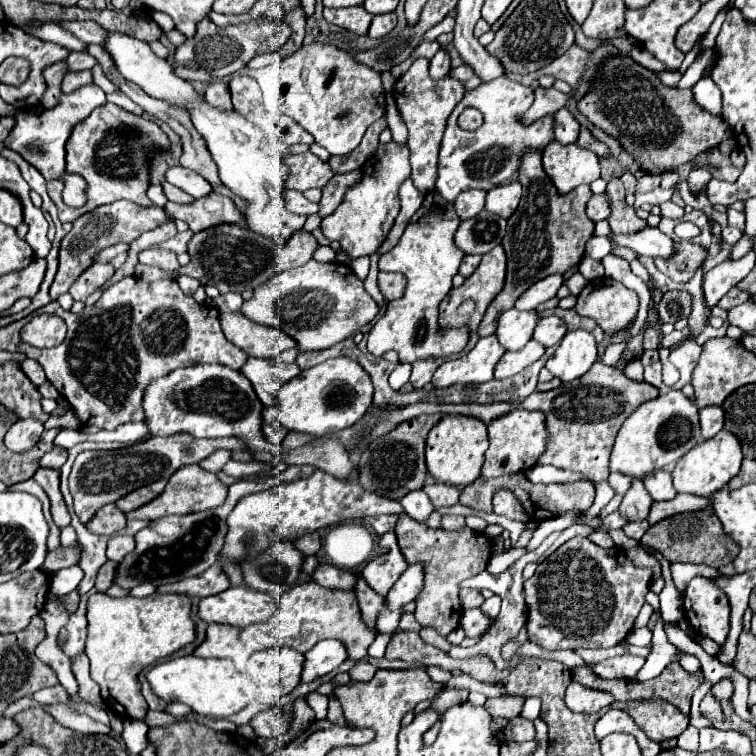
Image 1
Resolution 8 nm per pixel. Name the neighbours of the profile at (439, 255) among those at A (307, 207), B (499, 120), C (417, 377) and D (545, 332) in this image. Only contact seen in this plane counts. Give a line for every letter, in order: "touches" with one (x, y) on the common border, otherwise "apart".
A: apart
B: touches (443, 196)
C: touches (431, 357)
D: apart

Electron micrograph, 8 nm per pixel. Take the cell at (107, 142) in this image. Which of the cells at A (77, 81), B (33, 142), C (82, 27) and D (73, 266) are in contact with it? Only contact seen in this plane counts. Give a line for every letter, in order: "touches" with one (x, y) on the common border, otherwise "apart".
A: apart
B: touches (74, 173)
C: apart
D: touches (113, 202)

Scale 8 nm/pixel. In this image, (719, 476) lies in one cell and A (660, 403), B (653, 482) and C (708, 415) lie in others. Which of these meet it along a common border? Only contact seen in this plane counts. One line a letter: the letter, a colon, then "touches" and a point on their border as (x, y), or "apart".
A: touches (688, 451)
B: touches (673, 484)
C: touches (713, 436)

